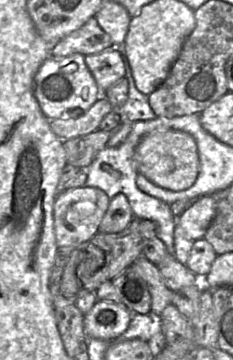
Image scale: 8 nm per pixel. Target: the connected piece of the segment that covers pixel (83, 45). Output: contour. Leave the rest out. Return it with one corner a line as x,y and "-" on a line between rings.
94,16
90,18
80,29
70,33
58,42
51,51
51,59
64,59
73,54
88,56
113,49
114,44
111,38
101,29
96,17

